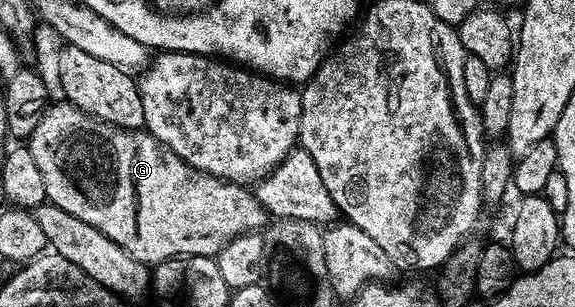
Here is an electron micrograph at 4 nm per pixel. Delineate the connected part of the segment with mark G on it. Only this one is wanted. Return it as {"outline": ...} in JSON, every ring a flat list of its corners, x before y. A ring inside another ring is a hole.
{"outline":[[51,103,50,107,46,109,44,118,40,118,40,123,36,126,36,130,32,130,28,141,32,159,36,161,36,167,40,169,40,175,44,178,44,190,46,191,47,201,60,206,60,210,72,214,72,218,80,218,80,222,88,222,88,226,94,226,100,234,104,234,110,238,116,246,120,246,132,258,136,258,142,264,157,266,164,263,165,260,176,260,179,256,217,257,218,252,224,250,224,246,228,246,228,242,232,242,232,238,243,236,249,232,261,233,271,223,272,217,270,213,264,210,264,206,258,200,257,195,249,187,232,184,229,180,218,180,214,176,208,176,203,172,195,171,194,168,187,166,179,156,166,151,145,130,117,128,106,122,100,122,88,114,84,114,72,103,61,103]]}

